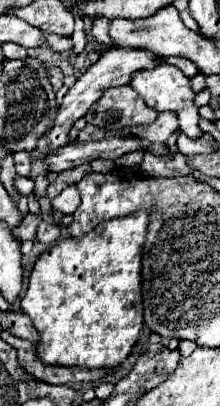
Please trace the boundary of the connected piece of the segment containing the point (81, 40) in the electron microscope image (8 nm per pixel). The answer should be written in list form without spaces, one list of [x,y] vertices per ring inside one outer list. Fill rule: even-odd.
[[[75,18],[75,24],[77,24],[77,32],[73,34],[73,54],[79,56],[85,48],[85,34],[83,34],[83,22],[79,18]]]

